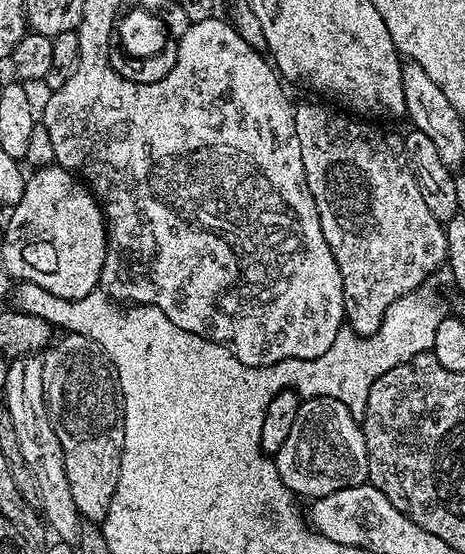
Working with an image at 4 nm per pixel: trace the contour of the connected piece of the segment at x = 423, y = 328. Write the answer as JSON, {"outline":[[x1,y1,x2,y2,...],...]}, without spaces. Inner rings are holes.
{"outline":[[424,293,398,297,398,301,386,309,382,325,372,335,357,335,351,329,341,329,338,337,334,337,334,345,330,345,322,357,278,361,280,379,288,379,288,386,280,383,280,391,291,389,301,397,329,395,342,401,357,421,363,420,370,385,374,385,382,373,394,369,394,365,402,365,415,355,431,351,434,345,434,333,438,333,438,325,442,325,446,311,436,296,420,294]]}

